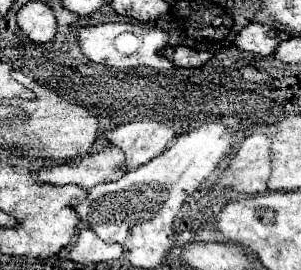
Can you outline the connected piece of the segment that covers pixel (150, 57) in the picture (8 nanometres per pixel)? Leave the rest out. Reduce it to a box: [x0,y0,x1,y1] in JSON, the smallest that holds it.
[79,22,175,70]

